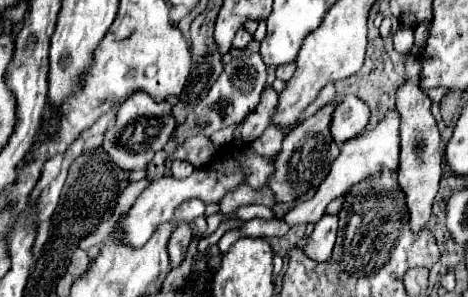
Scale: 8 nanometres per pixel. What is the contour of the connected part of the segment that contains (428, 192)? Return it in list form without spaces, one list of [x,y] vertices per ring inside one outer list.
[[[404,56],[406,82],[396,90],[396,108],[402,116],[400,124],[400,168],[398,168],[398,184],[406,196],[406,206],[410,214],[410,230],[412,234],[420,234],[432,214],[432,202],[438,194],[438,184],[442,178],[442,142],[436,118],[432,114],[432,98],[418,84],[418,68],[416,56]]]

